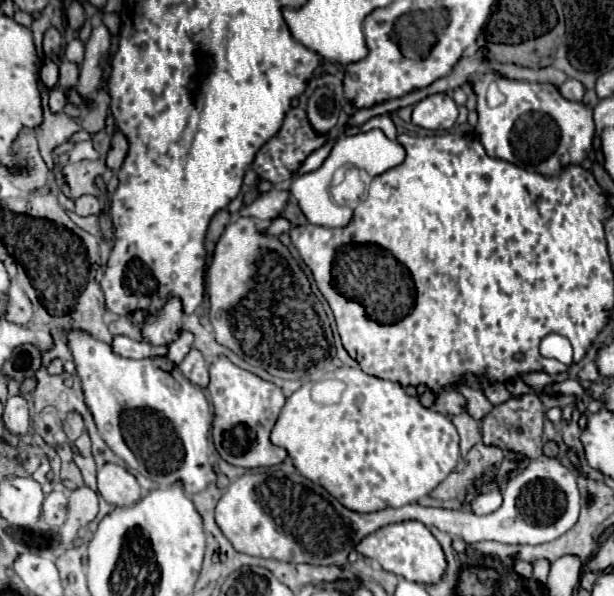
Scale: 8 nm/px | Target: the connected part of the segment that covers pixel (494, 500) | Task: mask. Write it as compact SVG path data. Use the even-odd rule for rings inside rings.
M493 488L493 490L487 490L487 492L475 494L475 498L471 502L463 502L463 504L475 514L491 514L501 506L501 502L503 502L501 488Z

